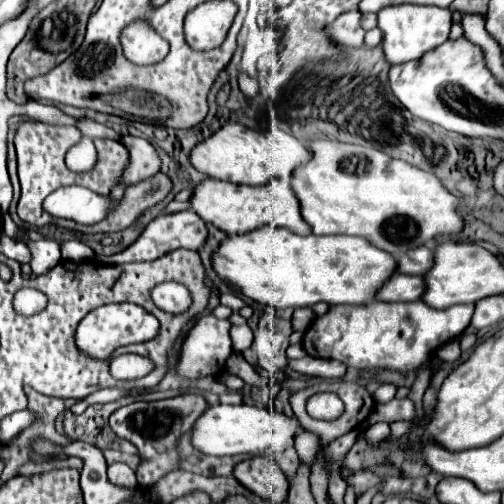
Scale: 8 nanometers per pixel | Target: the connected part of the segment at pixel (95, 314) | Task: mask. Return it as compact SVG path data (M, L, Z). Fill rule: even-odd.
M106 304L92 310L76 330L76 346L92 358L108 358L116 348L152 340L158 332L158 320L136 304Z

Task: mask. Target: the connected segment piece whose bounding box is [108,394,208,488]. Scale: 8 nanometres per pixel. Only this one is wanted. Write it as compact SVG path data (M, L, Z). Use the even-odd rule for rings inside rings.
M182 394L170 400L158 400L158 402L132 402L128 406L118 408L110 416L110 428L120 436L132 442L140 456L148 460L148 464L138 466L138 484L142 488L154 486L164 474L176 470L178 464L178 454L174 450L176 440L180 438L182 432L190 432L194 422L202 416L202 412L208 408L208 402L198 396L198 394Z

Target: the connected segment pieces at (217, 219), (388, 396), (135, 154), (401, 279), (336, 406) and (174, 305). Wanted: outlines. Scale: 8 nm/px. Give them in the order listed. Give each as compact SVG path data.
M204 178L202 182L196 184L192 198L190 198L190 208L204 220L212 222L216 228L220 228L226 234L242 234L242 232L252 232L264 224L274 224L288 228L296 234L310 234L308 224L300 216L300 206L290 190L288 182L284 180L270 180L264 186L238 186L232 182L222 182L222 180L212 180Z
M382 384L376 392L374 392L374 400L384 404L384 402L390 402L394 396L396 396L396 386L394 384Z
M128 134L128 136L120 138L120 144L124 144L128 148L130 162L128 162L128 168L124 168L120 183L110 191L112 196L122 196L128 185L137 184L154 176L154 174L158 174L158 170L160 170L158 154L156 154L156 150L152 148L152 144L148 140Z
M396 272L384 288L380 288L380 296L376 300L384 302L410 302L410 300L420 300L424 292L424 280L420 276L404 276Z
M314 394L308 400L308 414L316 420L336 420L344 412L344 402L336 394Z
M164 282L158 284L158 288L152 290L152 298L156 302L156 306L160 306L166 312L184 312L188 310L188 306L192 304L190 292L186 286L178 284L178 282Z

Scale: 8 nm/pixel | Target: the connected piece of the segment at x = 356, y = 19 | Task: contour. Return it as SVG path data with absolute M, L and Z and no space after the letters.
M352 10L352 12L344 12L340 14L334 22L332 28L328 28L328 34L344 46L354 46L354 48L362 48L364 46L364 30L360 26L360 12Z

